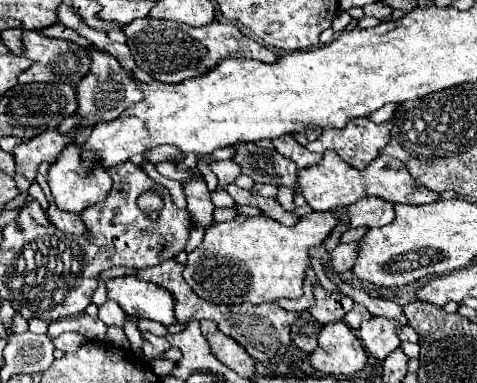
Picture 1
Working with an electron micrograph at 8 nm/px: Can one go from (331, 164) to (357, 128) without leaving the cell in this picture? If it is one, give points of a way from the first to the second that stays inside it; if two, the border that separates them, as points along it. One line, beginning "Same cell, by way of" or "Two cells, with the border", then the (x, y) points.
Two cells, with the border (323, 154), (329, 150), (335, 151), (342, 161), (359, 170), (366, 169), (379, 155)

